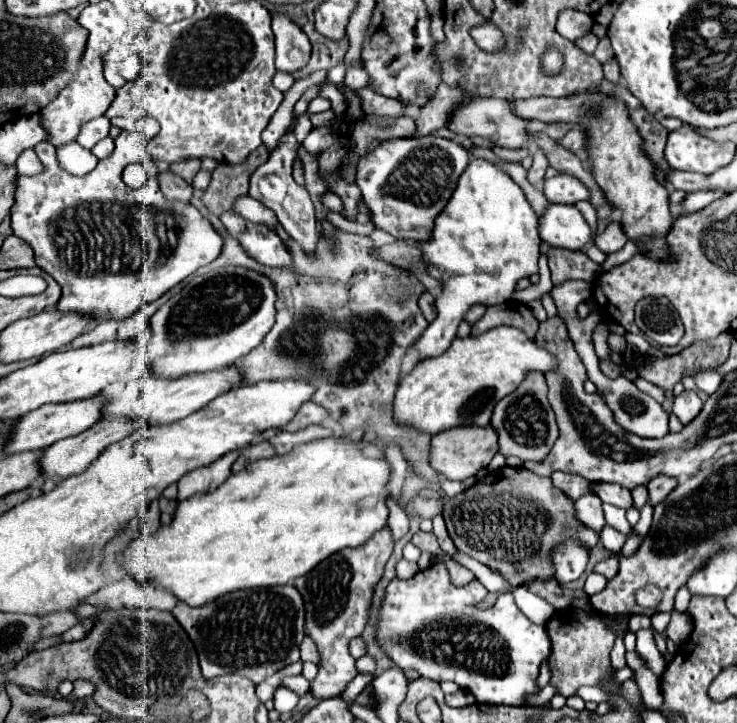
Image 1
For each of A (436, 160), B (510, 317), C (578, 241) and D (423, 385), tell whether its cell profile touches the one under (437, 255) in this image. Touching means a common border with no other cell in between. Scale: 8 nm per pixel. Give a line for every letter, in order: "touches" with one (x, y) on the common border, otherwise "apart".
A: touches (445, 205)
B: touches (499, 303)
C: touches (538, 232)
D: touches (441, 353)

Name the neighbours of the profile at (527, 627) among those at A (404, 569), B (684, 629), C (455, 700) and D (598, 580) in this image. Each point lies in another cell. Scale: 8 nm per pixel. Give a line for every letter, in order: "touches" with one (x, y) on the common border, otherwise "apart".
A: touches (409, 577)
B: apart
C: touches (470, 693)
D: apart

